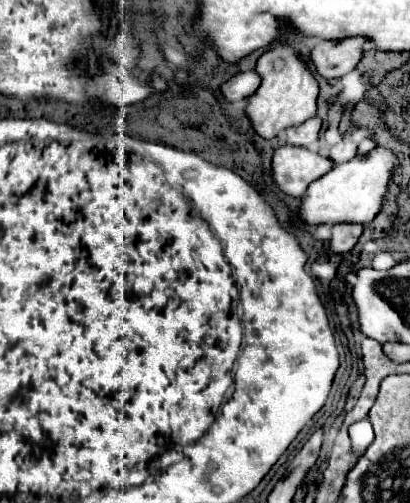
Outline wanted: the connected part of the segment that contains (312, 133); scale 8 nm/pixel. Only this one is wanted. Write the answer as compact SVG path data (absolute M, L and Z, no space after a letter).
M311 117L307 119L307 123L301 123L297 127L289 127L285 131L285 141L289 145L297 145L297 147L311 147L317 139L319 139L319 131L321 131L323 119L321 117Z

